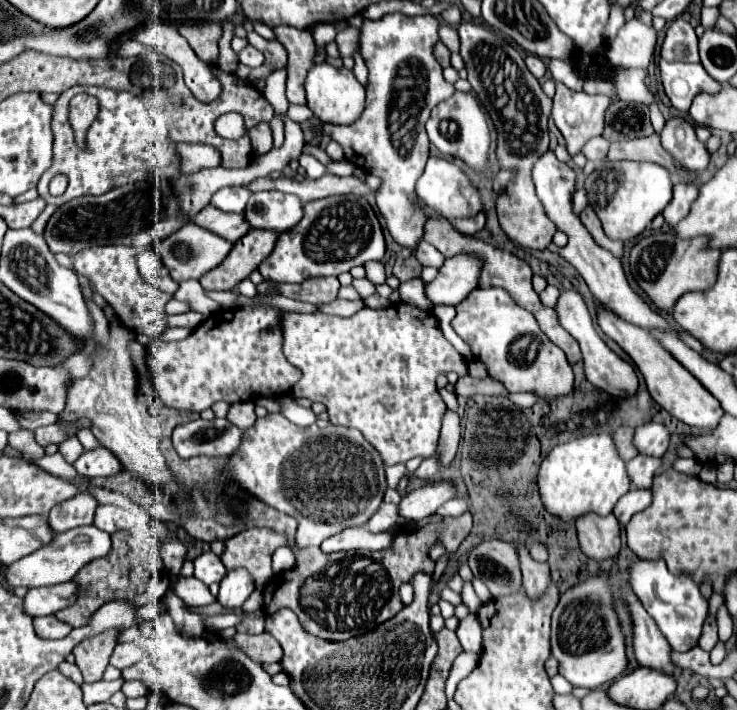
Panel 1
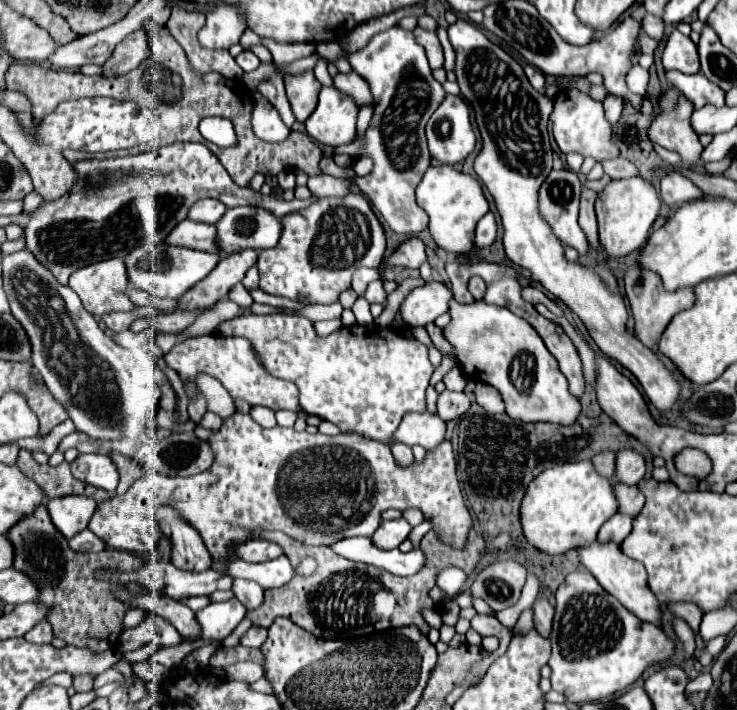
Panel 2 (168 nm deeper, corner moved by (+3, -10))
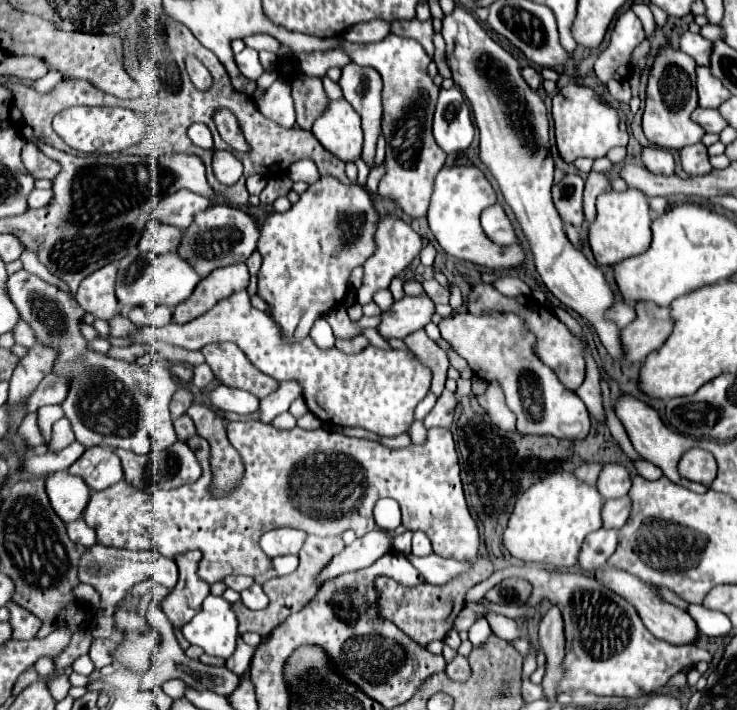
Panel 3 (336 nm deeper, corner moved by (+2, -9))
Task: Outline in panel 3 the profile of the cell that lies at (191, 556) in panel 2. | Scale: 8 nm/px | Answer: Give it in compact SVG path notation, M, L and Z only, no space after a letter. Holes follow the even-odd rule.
M181 554L177 556L177 566L179 566L179 582L175 584L173 592L161 602L165 614L173 624L187 624L197 612L203 600L209 596L209 584L199 580L197 572L197 554Z

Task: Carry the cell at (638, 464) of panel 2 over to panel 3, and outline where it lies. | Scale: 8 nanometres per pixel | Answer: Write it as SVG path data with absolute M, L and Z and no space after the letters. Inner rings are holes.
M605 464L595 486L597 486L599 494L605 500L609 500L609 498L621 498L631 488L629 472L623 466L619 466L619 464Z

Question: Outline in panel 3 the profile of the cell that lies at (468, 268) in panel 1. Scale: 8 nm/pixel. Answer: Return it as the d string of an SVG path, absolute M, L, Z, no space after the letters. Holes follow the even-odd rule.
M405 296L393 302L391 308L381 314L381 324L377 326L377 332L385 340L403 340L411 332L425 328L425 324L431 322L433 312L435 304L429 296Z

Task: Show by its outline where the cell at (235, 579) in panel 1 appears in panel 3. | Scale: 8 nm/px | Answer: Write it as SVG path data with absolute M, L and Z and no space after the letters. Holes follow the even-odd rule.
M207 596L207 600L203 602L203 610L183 626L183 634L189 640L189 644L201 646L205 650L205 654L215 656L215 658L223 658L227 660L233 652L235 652L235 640L237 640L237 618L231 610L231 604L223 598L223 596Z

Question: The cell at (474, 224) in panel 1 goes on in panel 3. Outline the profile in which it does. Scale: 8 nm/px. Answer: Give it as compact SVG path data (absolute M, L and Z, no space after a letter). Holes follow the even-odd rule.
M493 204L493 206L483 210L483 214L481 214L481 226L483 226L485 234L495 244L515 244L517 242L515 228L513 228L513 224L511 224L511 220L505 214L501 204Z

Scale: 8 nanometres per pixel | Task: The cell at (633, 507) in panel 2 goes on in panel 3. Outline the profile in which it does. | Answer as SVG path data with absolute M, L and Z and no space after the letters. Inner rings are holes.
M629 496L617 498L617 500L607 500L603 504L601 510L601 518L603 518L603 528L611 530L611 528L621 528L631 512L631 500Z

